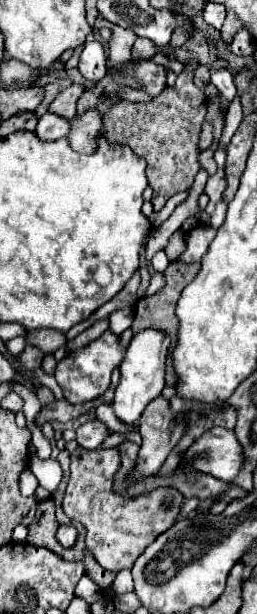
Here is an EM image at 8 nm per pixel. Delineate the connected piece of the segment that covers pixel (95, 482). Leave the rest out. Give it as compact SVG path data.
M79 447L71 453L71 477L63 499L63 511L67 517L77 519L87 529L87 549L95 555L101 567L115 573L133 567L141 551L177 521L179 507L183 503L183 495L173 487L159 487L149 495L123 499L113 493L113 475L117 469L117 449L85 451Z

